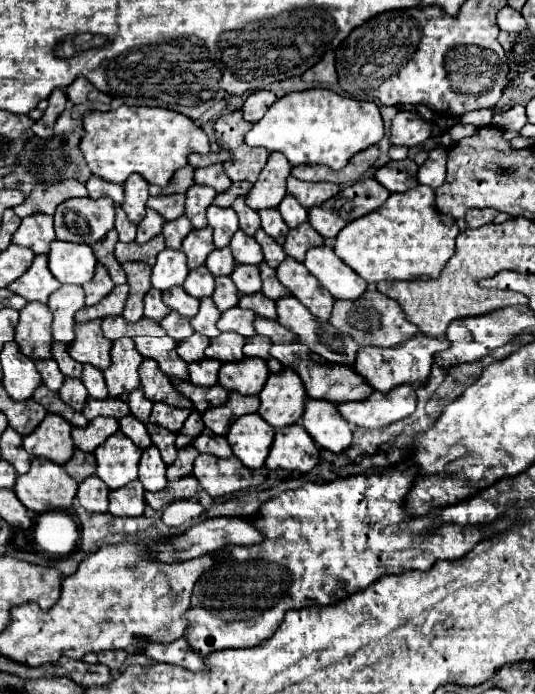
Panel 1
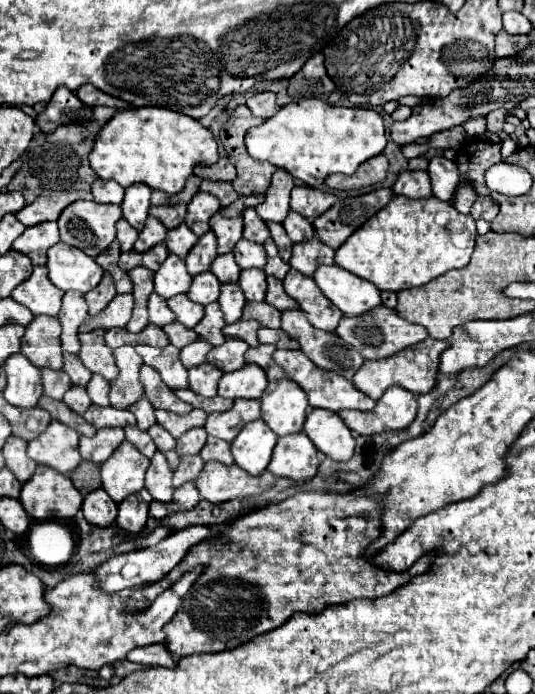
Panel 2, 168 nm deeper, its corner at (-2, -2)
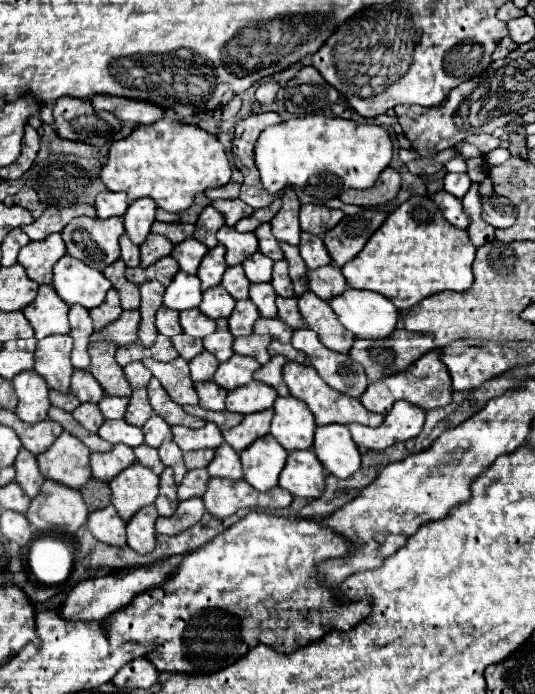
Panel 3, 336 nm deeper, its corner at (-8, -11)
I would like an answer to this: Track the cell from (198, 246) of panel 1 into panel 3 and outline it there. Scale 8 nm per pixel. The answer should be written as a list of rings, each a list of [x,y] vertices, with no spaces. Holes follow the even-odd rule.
[[[217,244],[201,260],[201,266],[199,266],[199,272],[197,272],[197,276],[201,280],[201,290],[209,290],[209,288],[217,286],[221,282],[221,276],[225,272],[225,268],[227,268],[225,248],[223,248],[223,244]]]

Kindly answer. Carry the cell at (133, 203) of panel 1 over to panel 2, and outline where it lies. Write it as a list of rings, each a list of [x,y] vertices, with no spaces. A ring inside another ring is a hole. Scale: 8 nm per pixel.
[[[135,183],[135,185],[131,185],[131,187],[125,189],[125,199],[121,203],[123,217],[137,231],[141,231],[141,227],[143,227],[143,223],[147,219],[149,197],[151,197],[151,189],[145,187],[145,185],[141,185],[141,183]]]

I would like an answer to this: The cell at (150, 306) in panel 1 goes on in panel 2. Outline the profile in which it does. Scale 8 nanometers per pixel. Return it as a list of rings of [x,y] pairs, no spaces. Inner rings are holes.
[[[151,293],[151,297],[149,297],[149,323],[157,325],[157,327],[165,327],[173,321],[175,321],[175,315],[167,307],[167,301],[163,297],[159,297],[157,293]]]

